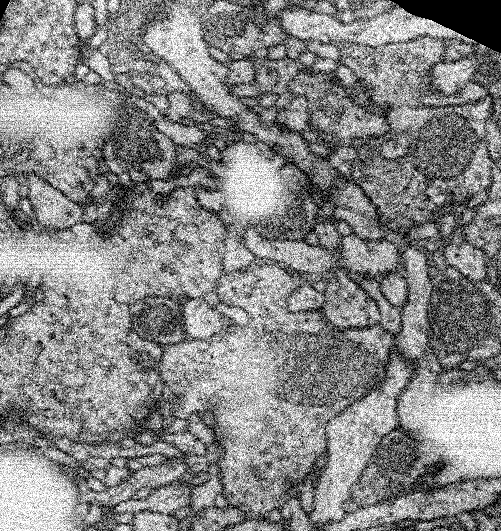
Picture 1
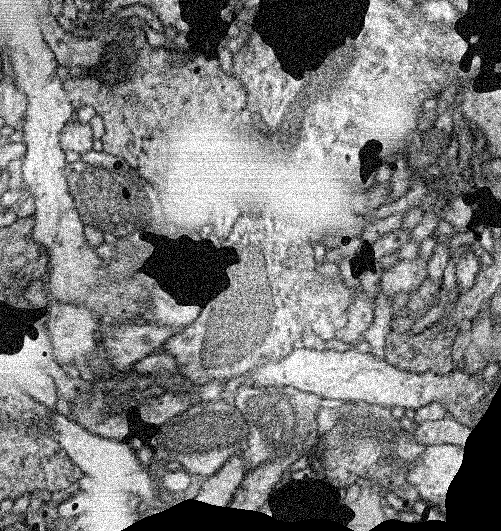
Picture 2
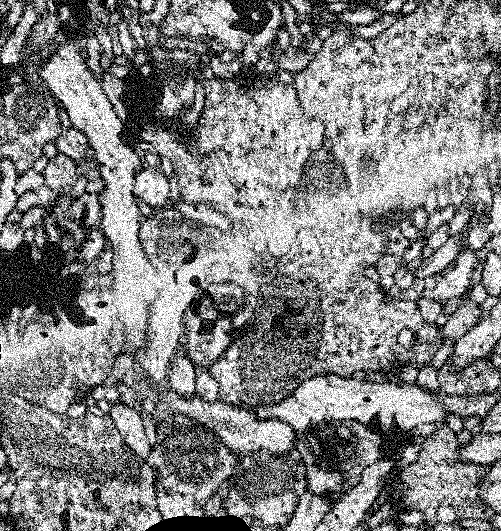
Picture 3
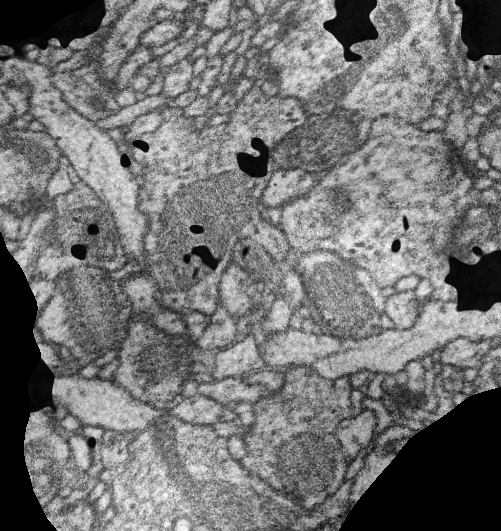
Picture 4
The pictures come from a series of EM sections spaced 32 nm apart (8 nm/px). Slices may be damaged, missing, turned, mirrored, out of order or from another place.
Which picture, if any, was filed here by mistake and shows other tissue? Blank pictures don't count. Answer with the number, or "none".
none

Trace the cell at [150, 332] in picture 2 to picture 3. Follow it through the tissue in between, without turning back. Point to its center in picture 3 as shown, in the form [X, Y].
[182, 377]

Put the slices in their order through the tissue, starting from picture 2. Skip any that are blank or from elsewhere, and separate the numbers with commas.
2, 4, 3, 1

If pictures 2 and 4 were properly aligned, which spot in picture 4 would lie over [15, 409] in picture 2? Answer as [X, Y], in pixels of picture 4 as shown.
[179, 444]

